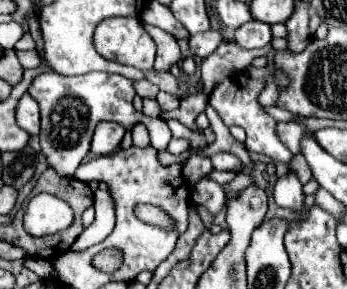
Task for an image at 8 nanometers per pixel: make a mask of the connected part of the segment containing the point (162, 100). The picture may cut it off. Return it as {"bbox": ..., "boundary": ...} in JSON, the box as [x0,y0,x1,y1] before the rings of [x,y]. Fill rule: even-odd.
{"bbox":[156,91,180,111],"boundary":[[[159,91],[156,96],[156,101],[163,111],[171,111],[178,108],[180,100],[173,94],[165,91]]]}

